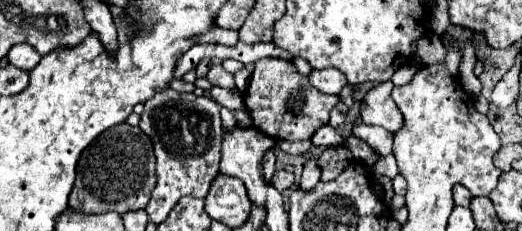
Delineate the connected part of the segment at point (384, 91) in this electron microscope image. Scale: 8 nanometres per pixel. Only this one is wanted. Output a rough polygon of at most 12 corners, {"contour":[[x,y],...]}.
{"contour":[[392,80],[370,88],[360,102],[364,124],[400,130]]}

